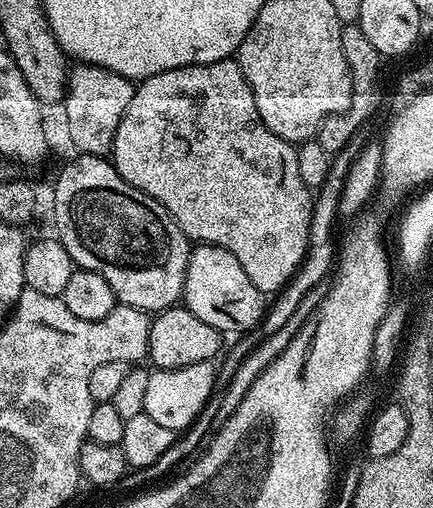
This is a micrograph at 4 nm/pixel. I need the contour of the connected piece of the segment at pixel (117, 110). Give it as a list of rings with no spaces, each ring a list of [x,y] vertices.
[[[80,62],[69,71],[62,109],[64,120],[68,123],[68,136],[77,153],[102,157],[111,153],[118,122],[122,122],[122,114],[126,114],[126,106],[130,106],[133,91],[133,81],[97,64]]]

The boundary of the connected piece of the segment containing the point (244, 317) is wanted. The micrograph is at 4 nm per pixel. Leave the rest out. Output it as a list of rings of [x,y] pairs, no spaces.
[[[196,244],[189,251],[186,266],[186,282],[182,297],[183,307],[190,309],[202,322],[210,322],[221,334],[236,332],[243,334],[251,331],[266,312],[265,297],[256,289],[254,282],[246,278],[246,270],[230,250],[213,244]]]

